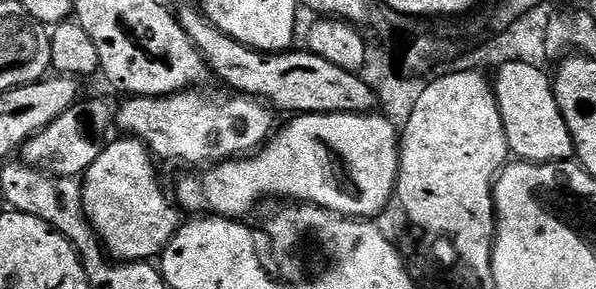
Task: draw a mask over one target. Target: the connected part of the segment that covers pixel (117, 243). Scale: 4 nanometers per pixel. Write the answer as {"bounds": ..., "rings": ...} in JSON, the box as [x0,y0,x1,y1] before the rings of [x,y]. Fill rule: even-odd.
{"bounds":[81,135,183,262],"rings":[[[125,135],[120,139],[122,141],[110,140],[101,150],[99,159],[95,159],[95,163],[91,163],[91,167],[83,175],[81,198],[85,218],[89,221],[89,226],[96,231],[98,239],[103,242],[110,258],[118,262],[152,262],[160,258],[167,243],[171,243],[171,239],[177,234],[177,226],[182,224],[183,217],[180,217],[182,214],[178,206],[171,200],[170,194],[169,197],[165,194],[165,189],[157,178],[157,169],[153,166],[155,158],[149,148],[132,135]]]}

